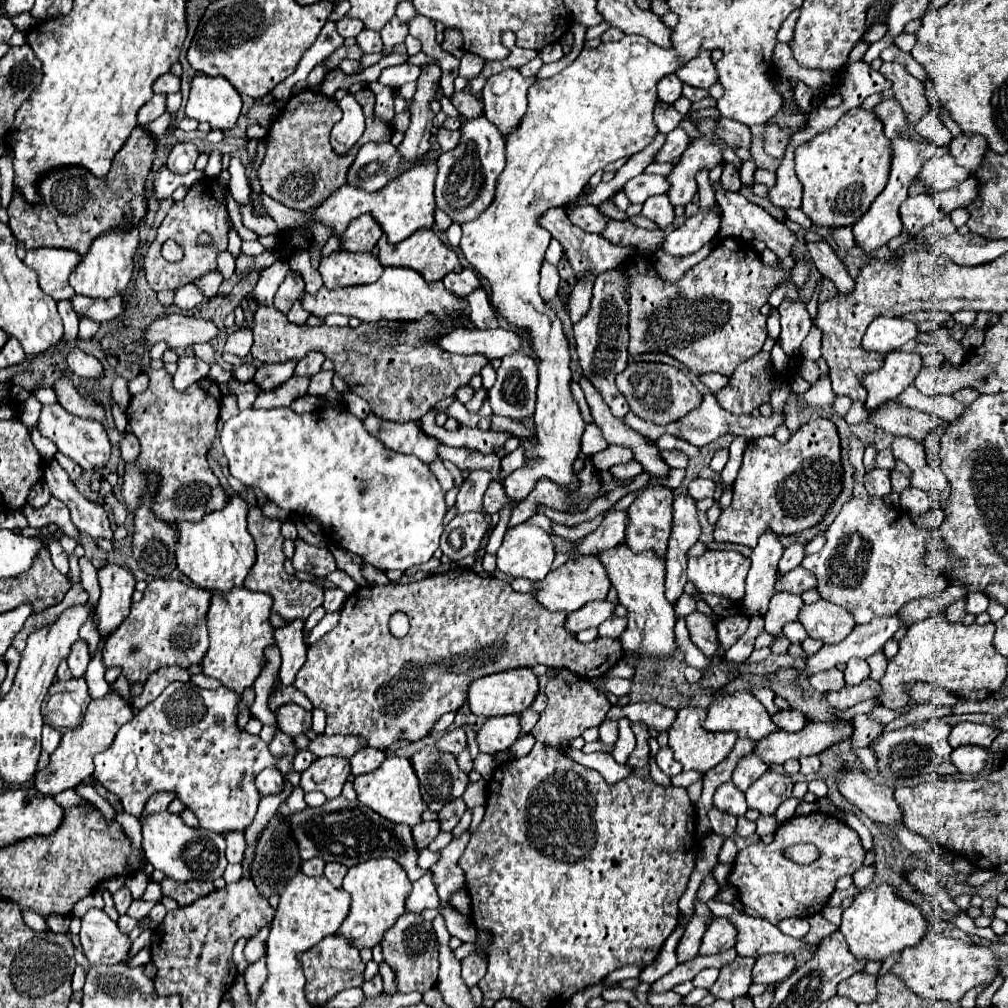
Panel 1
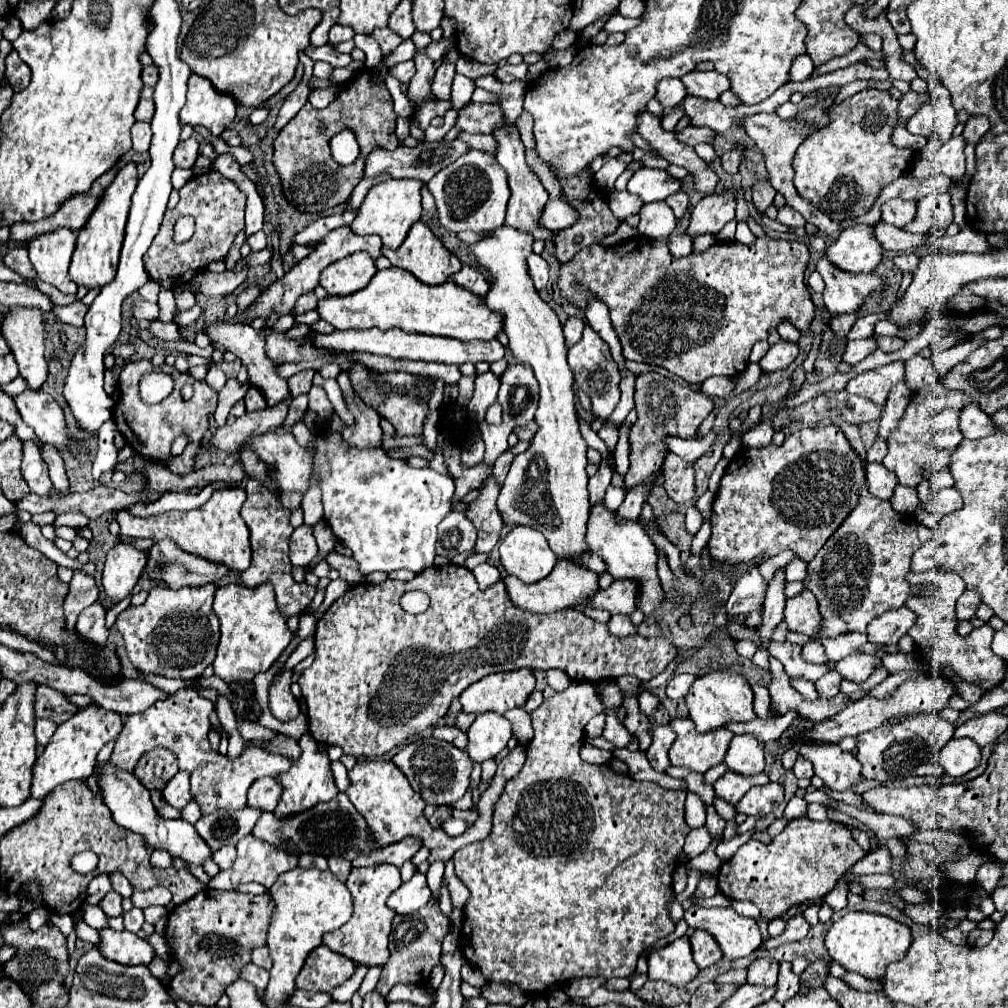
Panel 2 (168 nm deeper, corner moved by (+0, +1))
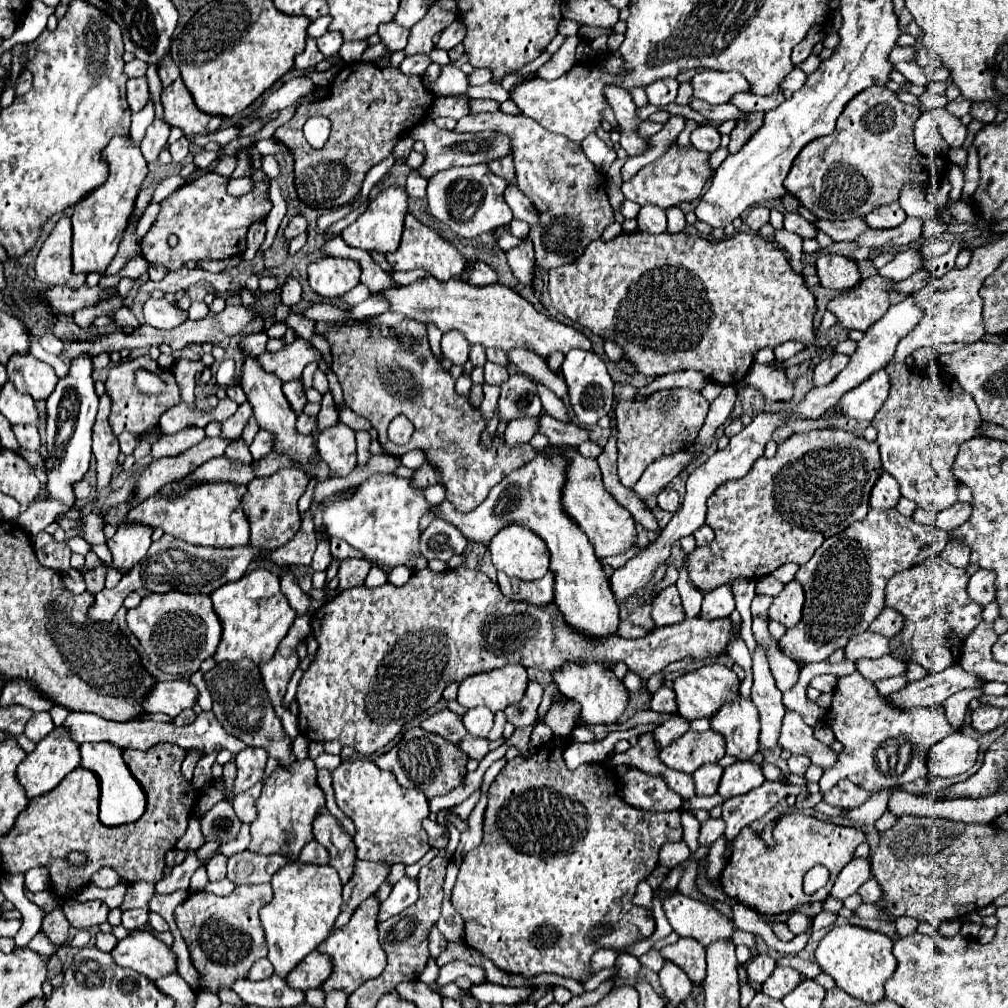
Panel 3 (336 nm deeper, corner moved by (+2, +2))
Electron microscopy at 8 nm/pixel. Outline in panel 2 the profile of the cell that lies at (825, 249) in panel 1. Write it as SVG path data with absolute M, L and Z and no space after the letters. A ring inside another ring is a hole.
M825 258L817 262L817 272L825 282L823 296L831 316L853 314L863 308L867 296L887 288L887 280L877 272L845 274L843 270L835 270L835 266Z

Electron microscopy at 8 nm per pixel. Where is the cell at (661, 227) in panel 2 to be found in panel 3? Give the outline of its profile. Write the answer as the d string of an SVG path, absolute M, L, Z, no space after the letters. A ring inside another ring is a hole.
M655 205L641 207L637 215L637 225L639 225L639 231L645 231L645 233L663 233L667 231L665 211Z

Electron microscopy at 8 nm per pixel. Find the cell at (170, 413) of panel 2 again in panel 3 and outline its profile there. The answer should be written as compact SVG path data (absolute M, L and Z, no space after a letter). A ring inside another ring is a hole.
M137 357L137 359L131 359L131 361L125 361L125 363L115 365L115 367L109 371L109 377L107 377L107 381L105 381L105 391L111 395L111 401L113 401L113 405L111 405L111 415L109 415L109 423L111 423L115 435L119 435L119 433L123 433L123 431L129 431L129 433L133 433L135 437L141 437L141 435L145 435L145 433L157 429L159 417L161 417L167 409L171 409L171 407L175 407L177 403L181 403L181 389L179 389L177 381L175 381L175 375L173 375L169 369L161 369L161 367L157 365L157 361L153 361L151 357ZM137 367L145 367L145 369L151 369L153 373L161 375L161 377L165 379L165 383L167 383L165 393L161 393L161 395L143 395L143 393L135 387L135 383L133 383L133 373L135 373Z

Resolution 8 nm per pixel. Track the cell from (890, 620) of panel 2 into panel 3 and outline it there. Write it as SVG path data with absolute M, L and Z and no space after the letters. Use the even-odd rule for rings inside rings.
M869 629L851 637L849 643L845 645L845 653L847 653L847 661L857 661L861 657L869 657L869 659L877 659L887 655L891 639L883 637L881 633L871 633Z

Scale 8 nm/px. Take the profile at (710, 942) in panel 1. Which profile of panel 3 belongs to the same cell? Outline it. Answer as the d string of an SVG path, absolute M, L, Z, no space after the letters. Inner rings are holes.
M679 939L675 945L661 949L663 959L677 963L693 983L701 983L705 977L705 967L707 967L705 953L707 949L699 945L699 941L695 939Z

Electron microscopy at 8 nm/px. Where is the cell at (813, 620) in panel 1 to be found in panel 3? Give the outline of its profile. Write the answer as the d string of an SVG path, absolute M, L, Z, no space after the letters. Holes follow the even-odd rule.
M791 581L773 599L773 605L769 607L769 619L779 621L787 629L791 629L799 623L799 617L803 615L803 603L805 603L803 587L797 581Z

